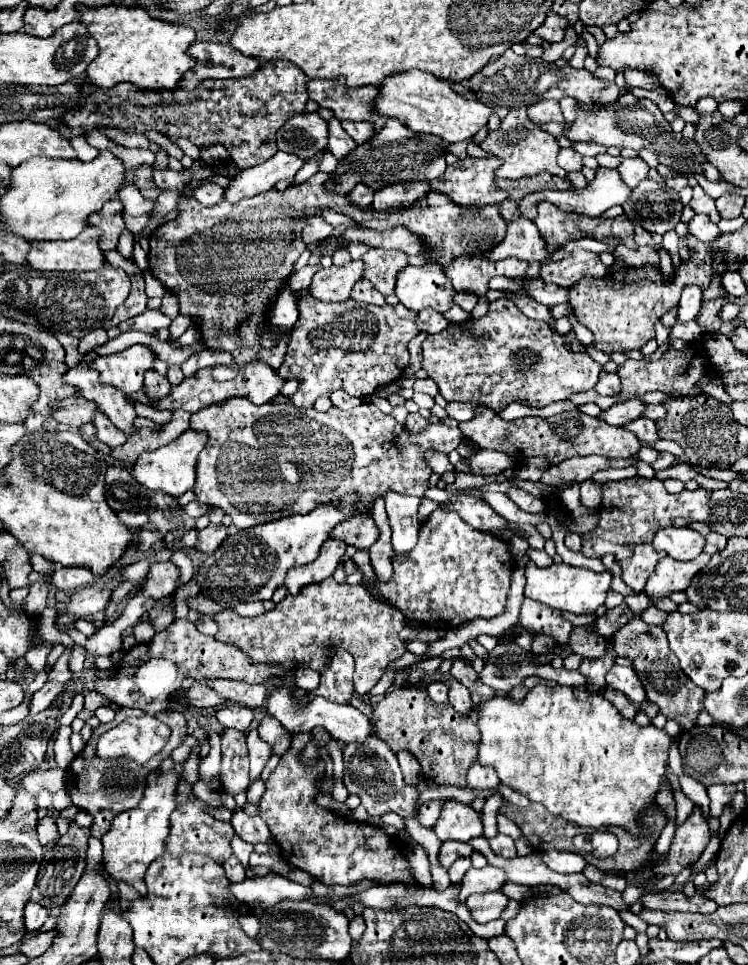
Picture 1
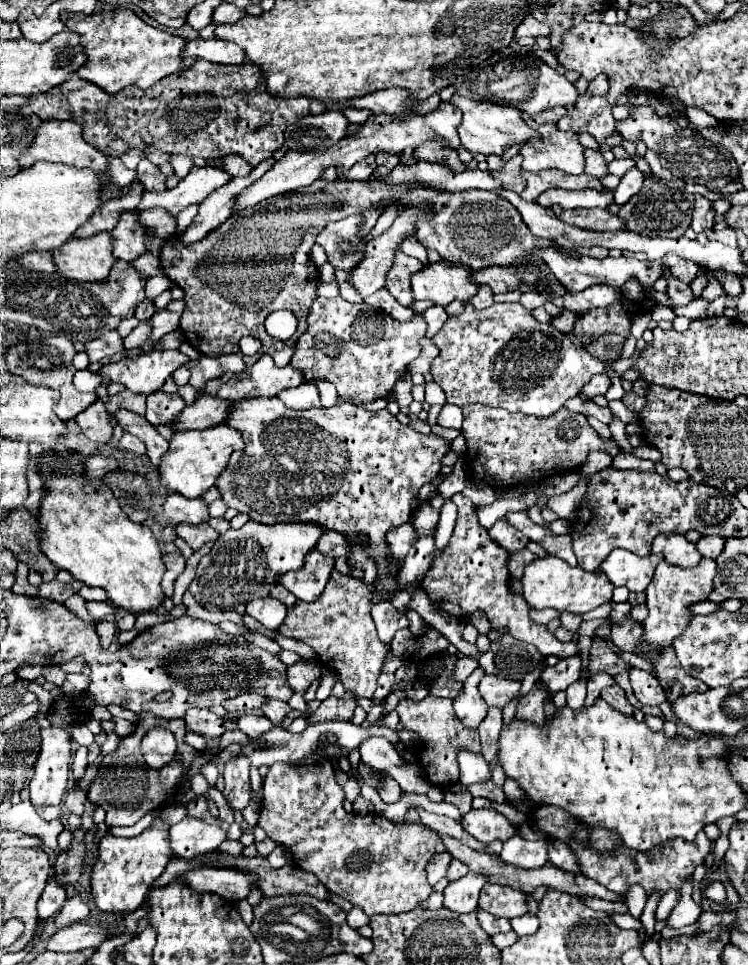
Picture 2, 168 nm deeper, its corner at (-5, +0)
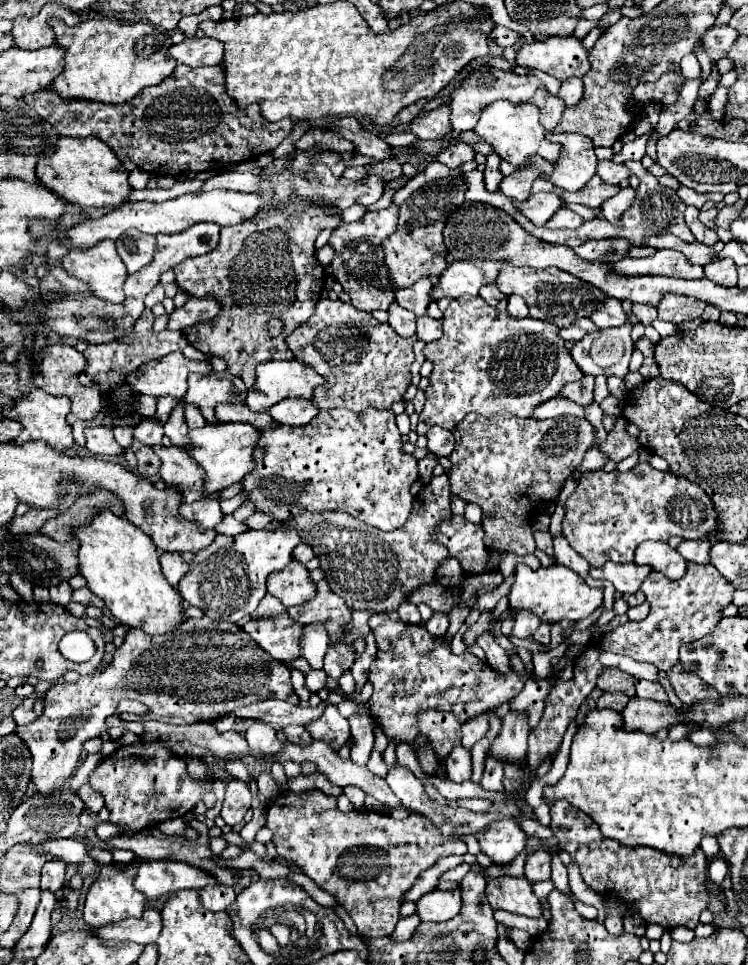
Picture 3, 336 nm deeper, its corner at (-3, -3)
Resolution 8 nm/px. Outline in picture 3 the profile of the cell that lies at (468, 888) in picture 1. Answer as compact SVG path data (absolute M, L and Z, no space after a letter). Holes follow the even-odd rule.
M432 890L416 900L420 922L446 922L460 912L460 890Z

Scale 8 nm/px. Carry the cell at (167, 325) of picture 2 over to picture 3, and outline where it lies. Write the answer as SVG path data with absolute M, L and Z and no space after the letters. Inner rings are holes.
M212 296L190 298L182 308L176 308L170 314L168 330L184 330L196 322L208 322L208 320L216 318L220 312L222 312L222 306Z

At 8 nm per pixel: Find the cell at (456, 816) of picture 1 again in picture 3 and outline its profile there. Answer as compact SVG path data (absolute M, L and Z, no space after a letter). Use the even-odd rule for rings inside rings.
M504 818L476 834L480 850L496 864L508 864L526 848L526 832L516 818Z

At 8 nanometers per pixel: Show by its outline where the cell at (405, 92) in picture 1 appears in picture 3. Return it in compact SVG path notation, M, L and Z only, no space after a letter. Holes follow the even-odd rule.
M498 100L498 102L494 102L482 110L478 126L474 128L474 132L478 136L482 136L488 144L492 144L496 154L502 160L506 160L514 166L526 166L532 156L540 156L548 162L556 162L556 158L560 156L560 146L546 138L548 130L540 124L538 116L540 116L540 110L534 104L514 106L510 102Z

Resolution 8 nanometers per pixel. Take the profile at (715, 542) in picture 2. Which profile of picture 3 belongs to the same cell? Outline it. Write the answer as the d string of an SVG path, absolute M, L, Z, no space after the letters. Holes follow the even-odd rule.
M682 540L676 550L682 554L682 558L686 562L704 564L704 562L708 562L710 546L712 546L712 542L706 542L706 540Z

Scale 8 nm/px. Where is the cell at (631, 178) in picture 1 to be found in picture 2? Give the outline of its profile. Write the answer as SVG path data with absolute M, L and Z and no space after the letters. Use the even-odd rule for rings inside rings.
M632 167L620 181L620 185L616 187L616 193L614 193L614 203L616 205L624 205L626 199L630 199L632 195L636 195L642 187L642 181L644 181L644 175L640 169Z

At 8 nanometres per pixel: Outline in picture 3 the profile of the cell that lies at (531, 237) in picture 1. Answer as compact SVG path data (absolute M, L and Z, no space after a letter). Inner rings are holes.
M658 250L654 256L648 258L624 258L614 264L618 274L640 276L640 274L660 274L660 276L674 276L674 278L702 278L702 266L692 264L682 252L678 250Z

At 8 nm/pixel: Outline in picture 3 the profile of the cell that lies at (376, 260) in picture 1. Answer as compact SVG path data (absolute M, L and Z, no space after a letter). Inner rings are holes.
M422 278L418 280L416 284L404 288L404 290L398 290L396 292L396 302L414 312L416 316L426 316L426 310L428 310L428 304L430 304L430 290L432 290L432 284L428 278Z

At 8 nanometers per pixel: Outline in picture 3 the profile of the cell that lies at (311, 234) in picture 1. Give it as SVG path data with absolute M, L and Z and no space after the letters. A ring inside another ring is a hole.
M390 204L386 210L378 212L366 212L364 218L352 222L352 224L340 224L330 244L336 250L336 256L332 264L328 266L334 270L336 280L342 284L344 292L350 294L352 304L358 310L374 312L374 310L388 310L388 306L396 300L396 290L392 290L392 278L388 278L388 268L384 266L384 252L382 242L384 238L390 238L396 232L398 226L398 206Z

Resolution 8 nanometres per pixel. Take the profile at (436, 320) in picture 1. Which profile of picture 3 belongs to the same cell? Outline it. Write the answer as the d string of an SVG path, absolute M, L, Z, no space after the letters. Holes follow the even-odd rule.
M430 316L418 318L418 338L424 342L434 342L442 338L442 320L434 320Z

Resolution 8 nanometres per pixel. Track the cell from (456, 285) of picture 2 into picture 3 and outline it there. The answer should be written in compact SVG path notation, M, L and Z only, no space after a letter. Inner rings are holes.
M452 262L440 276L440 284L432 290L432 298L478 296L480 288L496 280L504 262Z

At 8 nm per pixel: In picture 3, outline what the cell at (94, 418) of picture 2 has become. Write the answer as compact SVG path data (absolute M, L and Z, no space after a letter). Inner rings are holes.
M98 426L98 428L86 428L84 430L86 436L86 448L92 454L108 454L108 456L116 456L122 454L122 446L114 440L112 428L110 426Z

